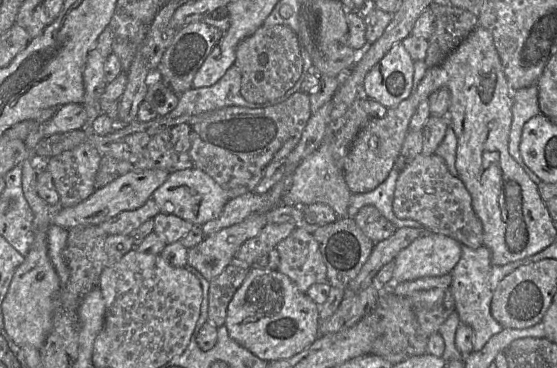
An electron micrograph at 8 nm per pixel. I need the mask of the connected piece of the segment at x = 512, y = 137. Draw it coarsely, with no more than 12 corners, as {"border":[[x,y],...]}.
{"border":[[535,84],[512,93],[508,151],[529,178],[540,178],[523,162],[524,124],[540,114]]}

